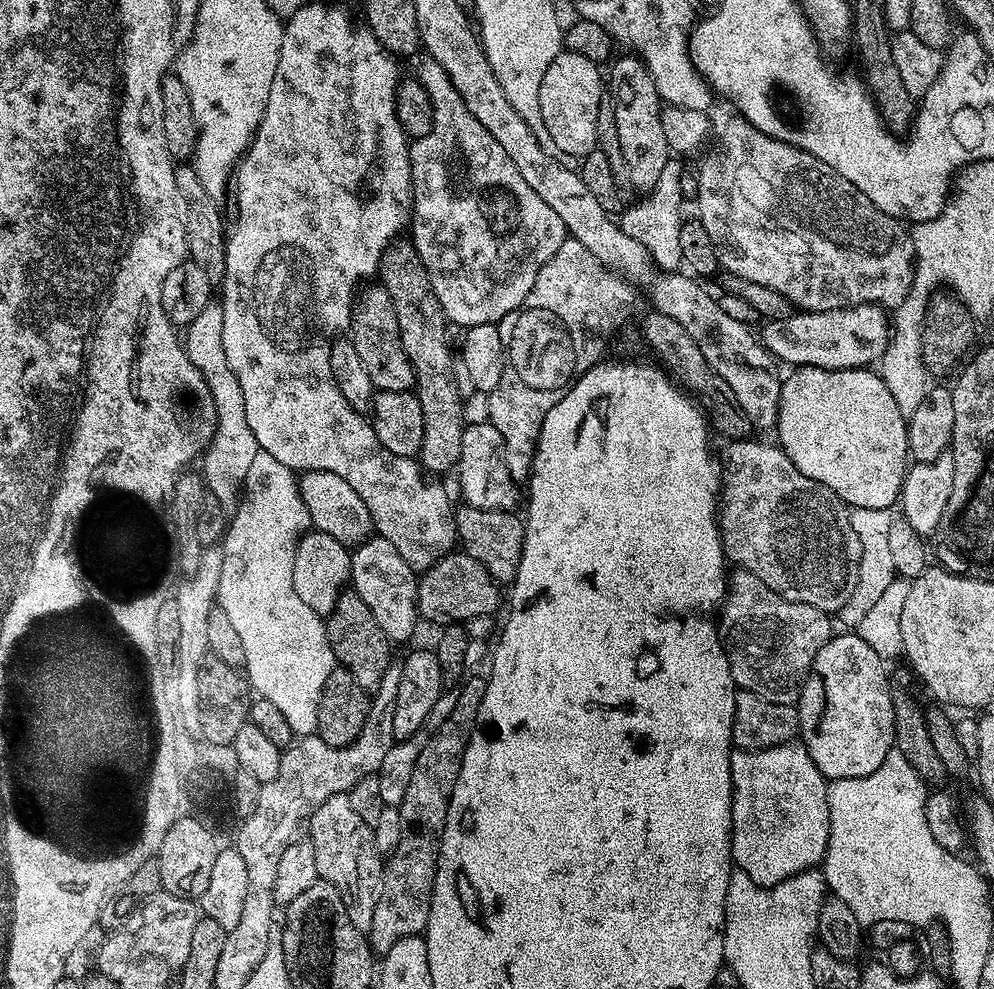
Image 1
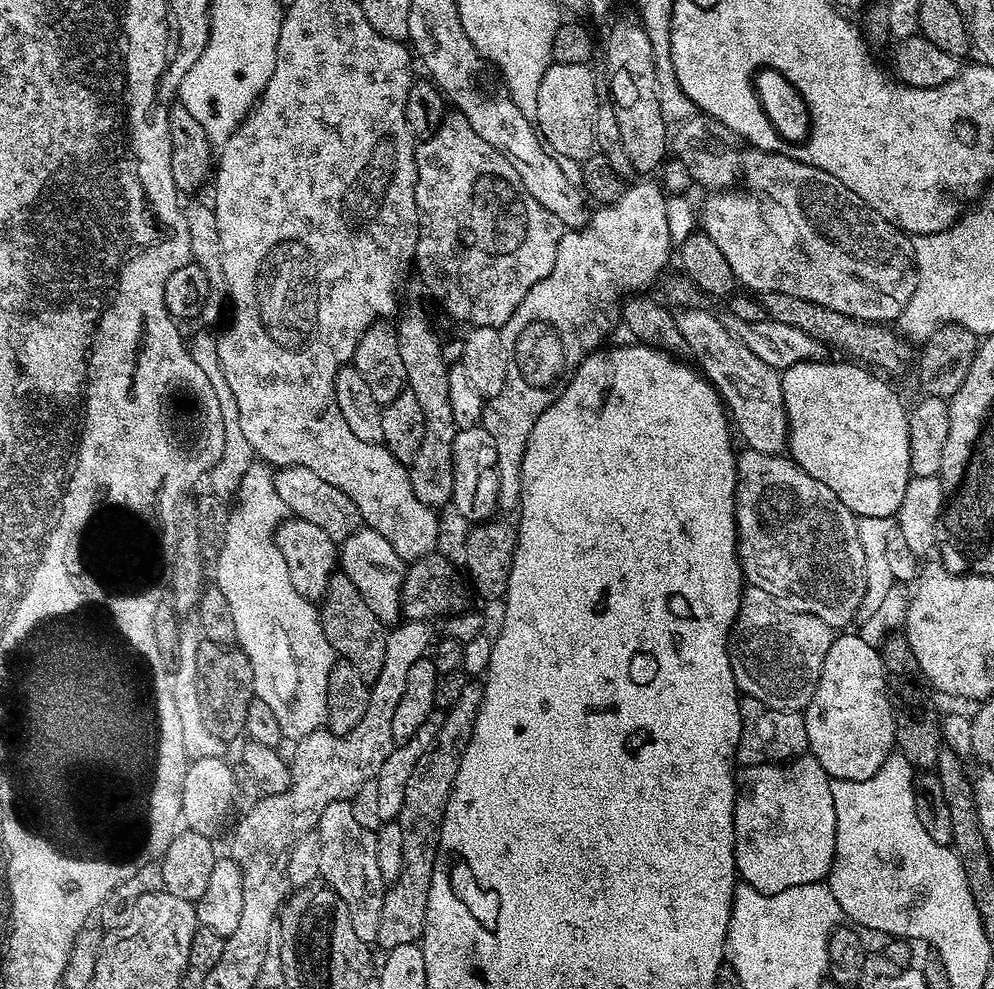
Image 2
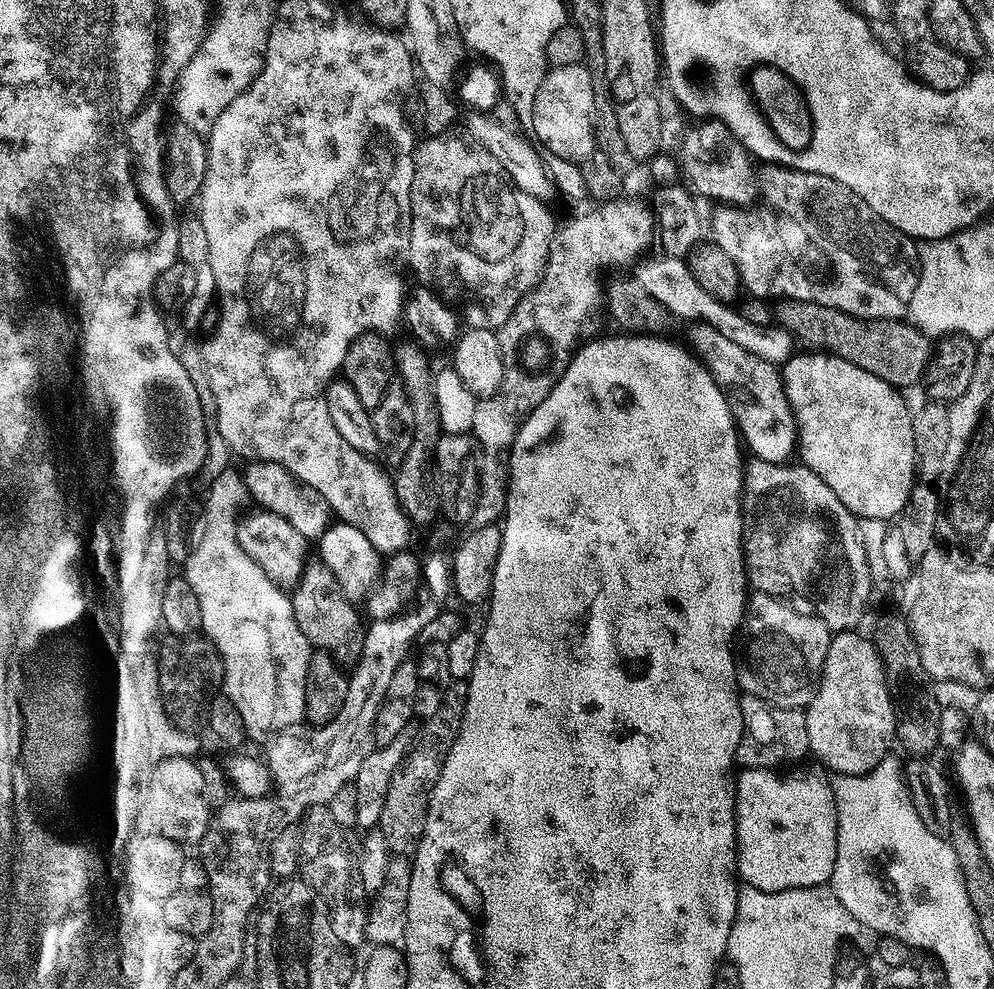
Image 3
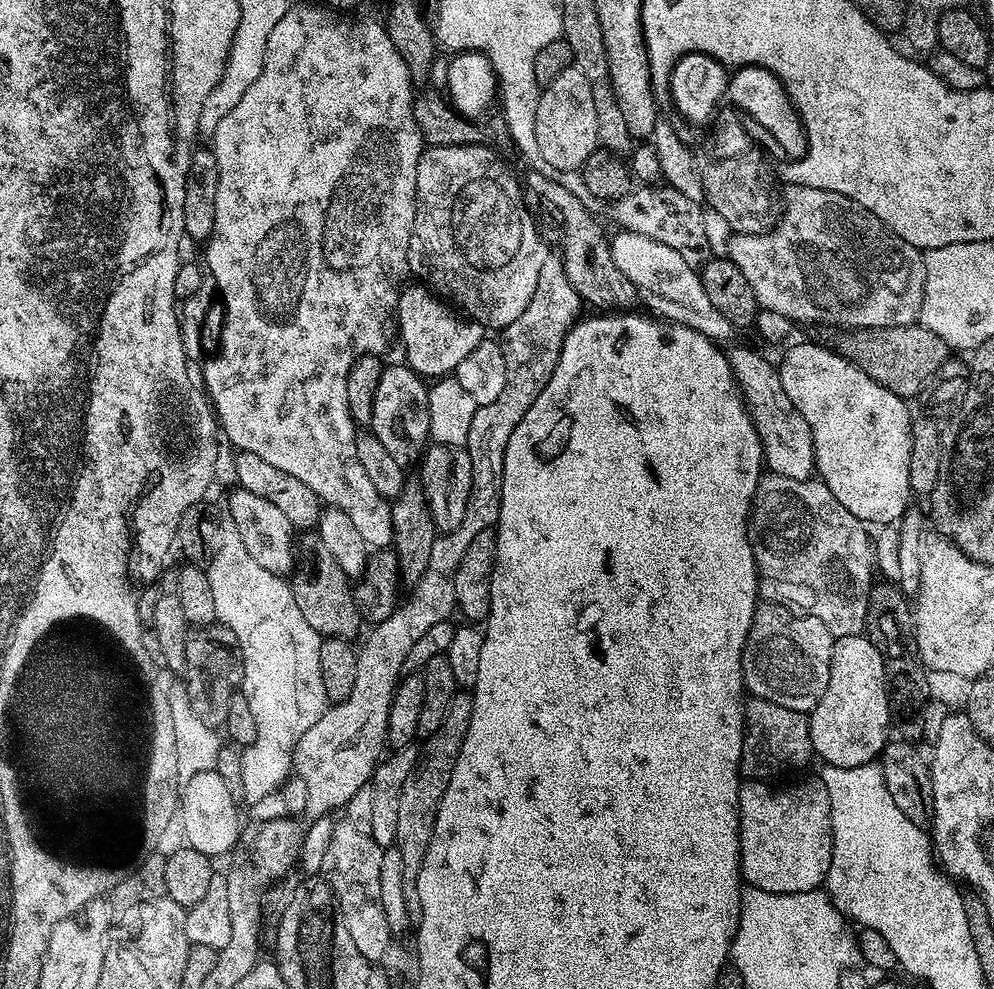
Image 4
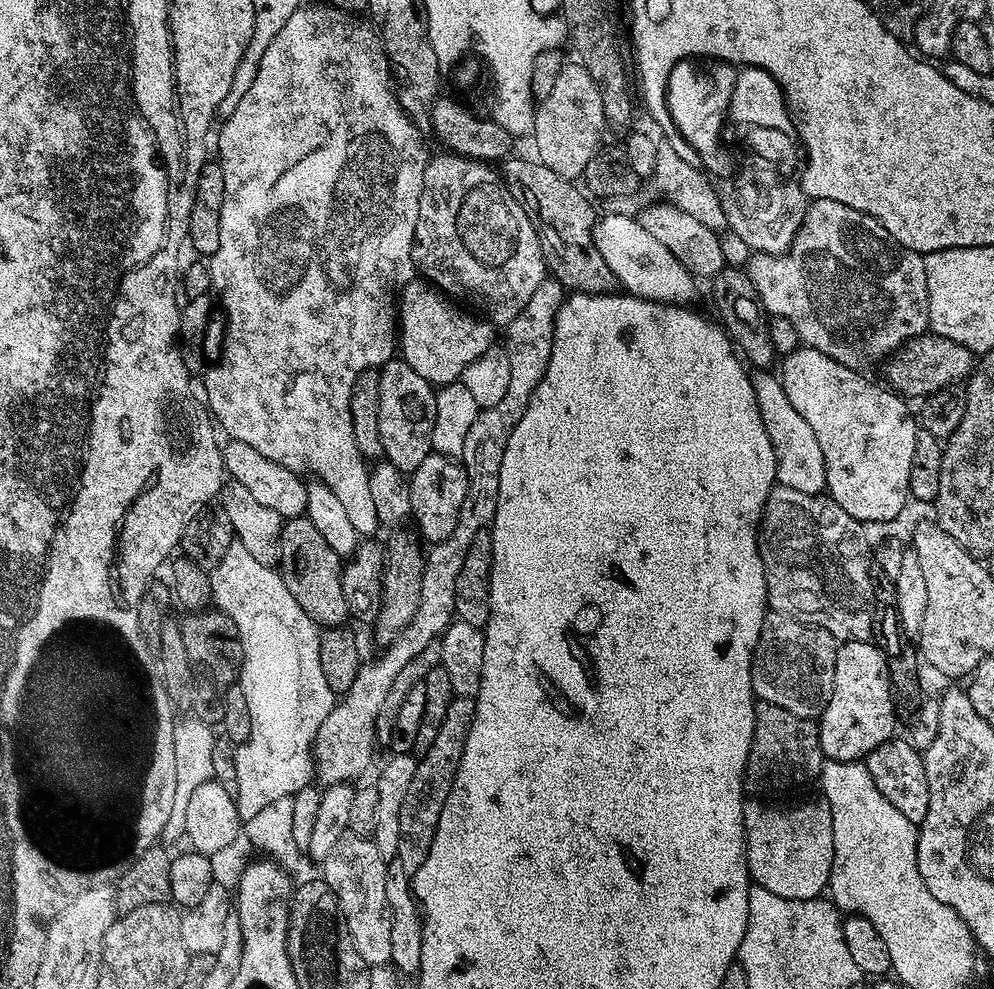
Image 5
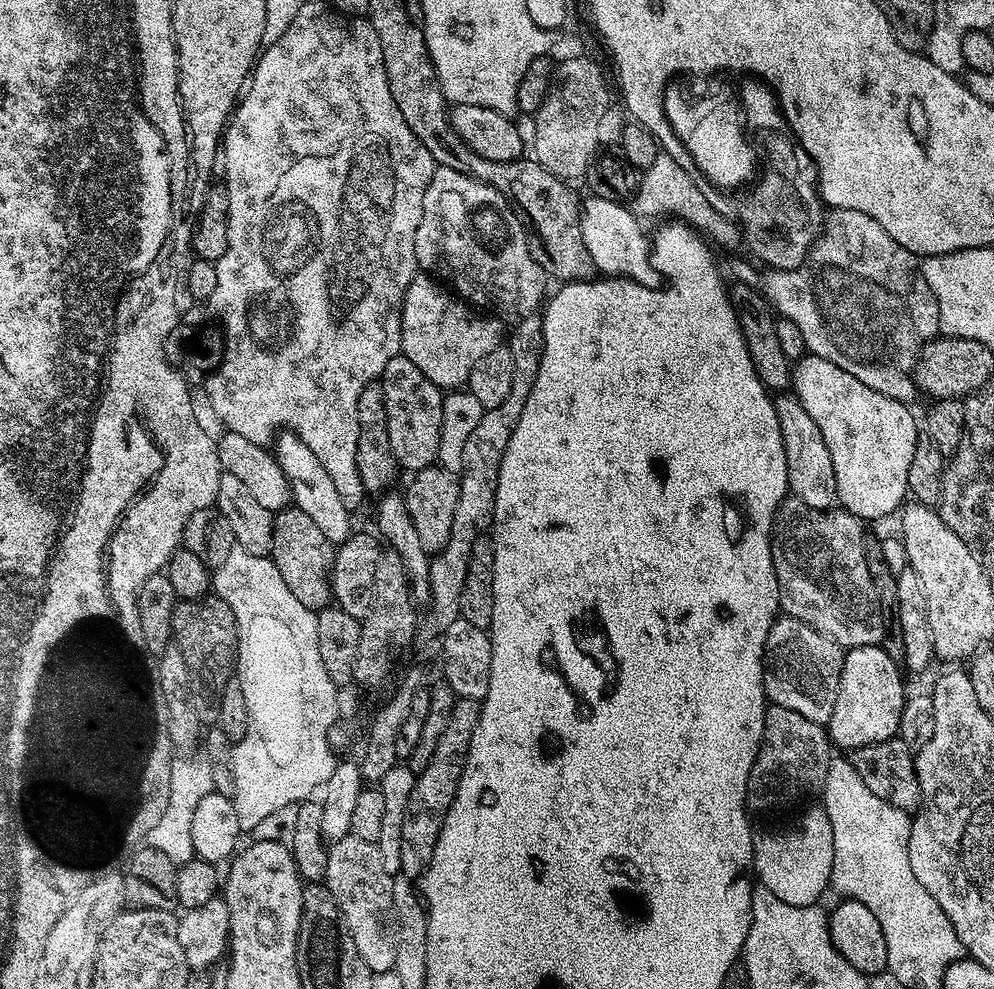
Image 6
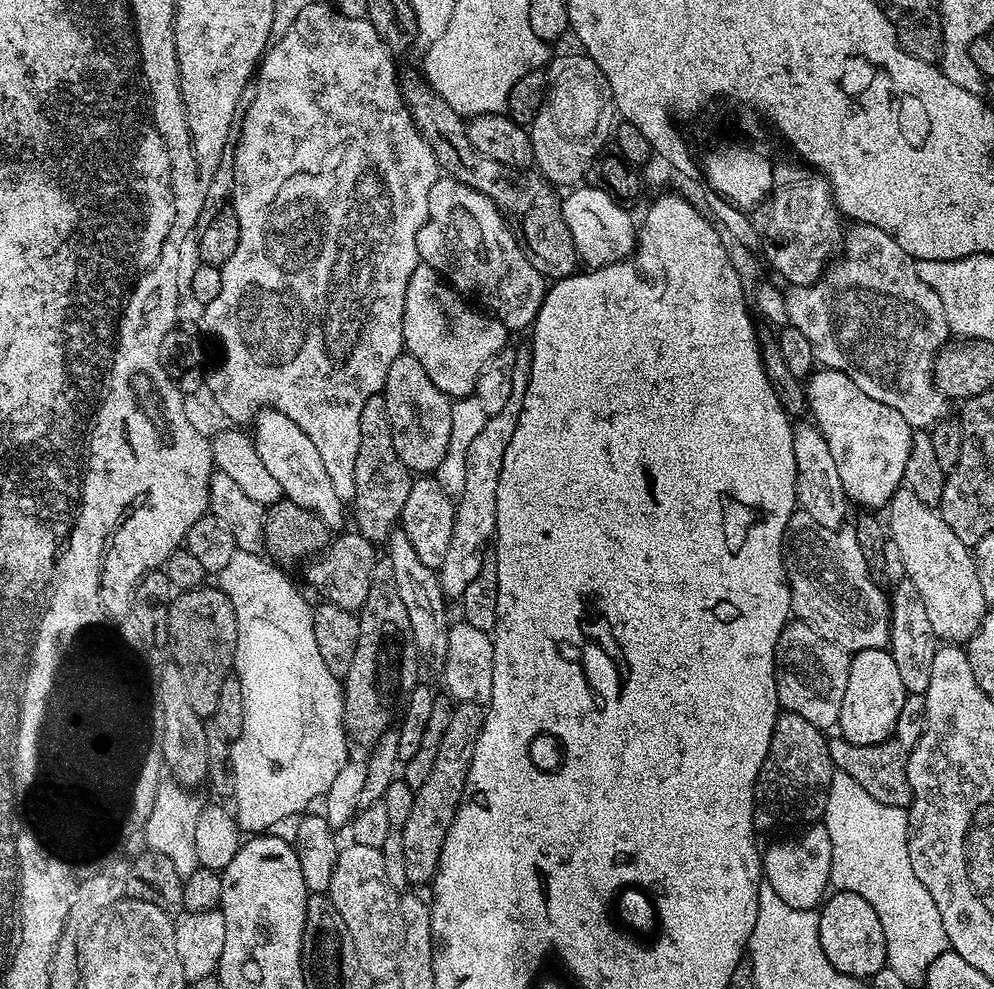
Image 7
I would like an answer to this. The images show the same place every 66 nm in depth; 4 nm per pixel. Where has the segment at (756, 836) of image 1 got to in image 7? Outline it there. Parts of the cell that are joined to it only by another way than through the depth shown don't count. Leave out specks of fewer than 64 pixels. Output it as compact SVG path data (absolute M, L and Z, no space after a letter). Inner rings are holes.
M820 822L805 828L808 829L801 840L772 844L769 848L765 847L762 852L763 879L772 887L774 894L778 894L782 902L786 902L786 906L794 906L798 910L815 909L825 899L830 888L830 834Z

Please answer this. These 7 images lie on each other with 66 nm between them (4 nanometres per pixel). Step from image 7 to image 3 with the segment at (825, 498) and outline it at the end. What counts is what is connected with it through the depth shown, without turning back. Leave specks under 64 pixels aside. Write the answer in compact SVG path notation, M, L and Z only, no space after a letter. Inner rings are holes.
M693 323L689 328L692 329L688 332L687 343L691 351L707 364L712 377L720 383L721 388L728 393L732 417L736 419L740 439L747 451L757 460L775 464L789 463L797 455L798 441L796 419L786 398L781 369L758 358L758 354L750 354L750 350L742 350L742 346L730 342L730 338L718 334L718 330L709 324Z

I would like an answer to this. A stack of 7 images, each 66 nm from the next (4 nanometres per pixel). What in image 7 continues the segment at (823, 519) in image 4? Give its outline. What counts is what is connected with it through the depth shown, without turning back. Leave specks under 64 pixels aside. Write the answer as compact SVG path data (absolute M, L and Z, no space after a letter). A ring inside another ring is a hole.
M799 510L792 513L784 535L784 565L792 595L792 616L801 624L808 624L822 638L842 646L850 654L862 650L888 648L892 635L890 600L881 585L871 577L866 561L862 558L853 529L841 526L837 529L818 526L810 514Z

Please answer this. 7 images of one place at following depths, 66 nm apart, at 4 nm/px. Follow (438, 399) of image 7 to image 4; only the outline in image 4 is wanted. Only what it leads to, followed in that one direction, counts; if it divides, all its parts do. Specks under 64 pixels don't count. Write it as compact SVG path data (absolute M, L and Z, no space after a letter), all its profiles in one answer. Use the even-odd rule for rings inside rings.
M411 370L404 372L396 372L393 376L392 373L385 375L380 381L374 394L370 432L378 438L378 442L382 442L382 446L386 446L386 450L390 450L390 454L394 454L398 463L411 466L421 459L430 444L429 385L425 377L418 376Z

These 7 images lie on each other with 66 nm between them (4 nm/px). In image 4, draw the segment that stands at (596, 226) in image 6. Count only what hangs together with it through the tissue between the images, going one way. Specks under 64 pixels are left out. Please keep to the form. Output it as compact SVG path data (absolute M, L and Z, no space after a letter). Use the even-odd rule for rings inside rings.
M623 230L616 234L610 240L614 266L618 266L618 270L630 278L630 282L634 282L639 299L648 307L645 309L649 313L674 324L690 326L692 330L698 330L698 334L706 334L706 338L717 342L731 338L734 333L733 322L710 302L697 269L685 263L681 255L670 246L664 246L653 238Z

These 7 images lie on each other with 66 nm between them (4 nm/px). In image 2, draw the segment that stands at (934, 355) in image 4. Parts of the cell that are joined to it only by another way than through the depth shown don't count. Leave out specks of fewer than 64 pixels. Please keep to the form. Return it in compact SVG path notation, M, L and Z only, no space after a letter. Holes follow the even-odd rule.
M781 292L763 293L762 303L767 319L774 322L786 322L786 326L798 326L817 341L834 344L849 352L851 359L865 365L877 364L880 368L896 368L900 364L900 348L896 345L898 336L891 327L870 320L856 320L853 316L842 314L838 310L830 310L826 306L818 306L818 302L806 302L806 298L794 298L794 294Z

